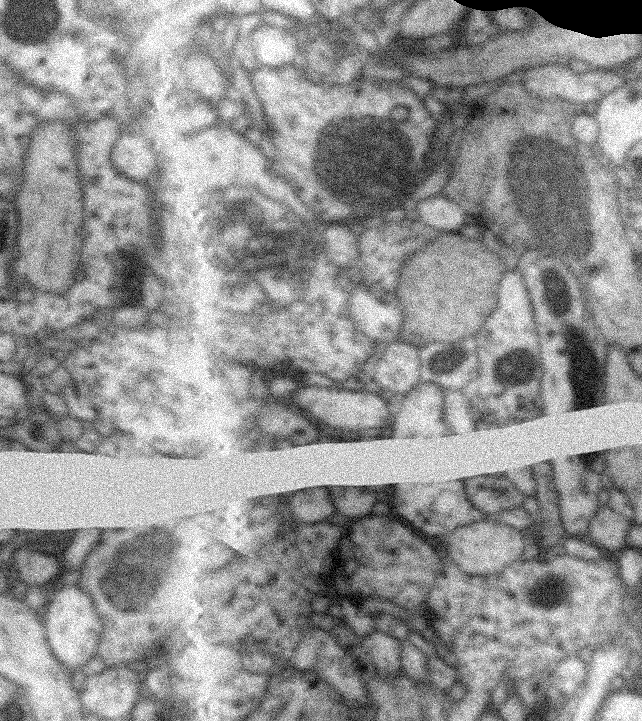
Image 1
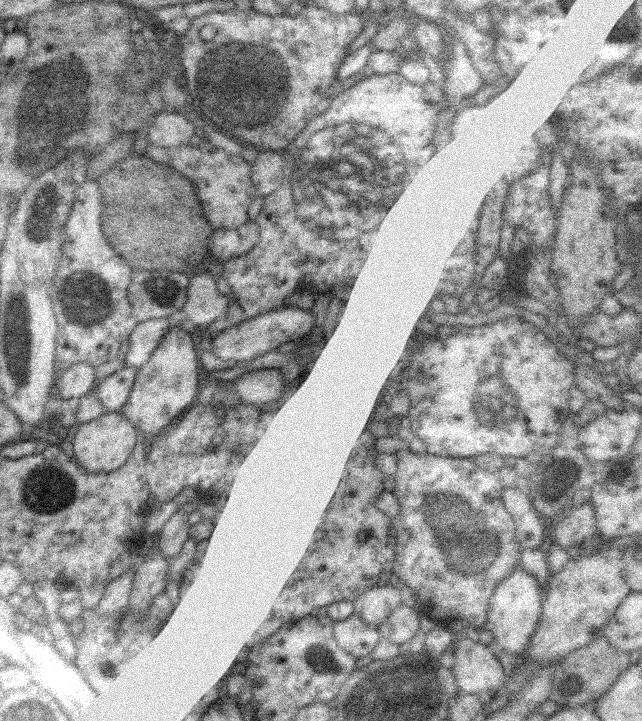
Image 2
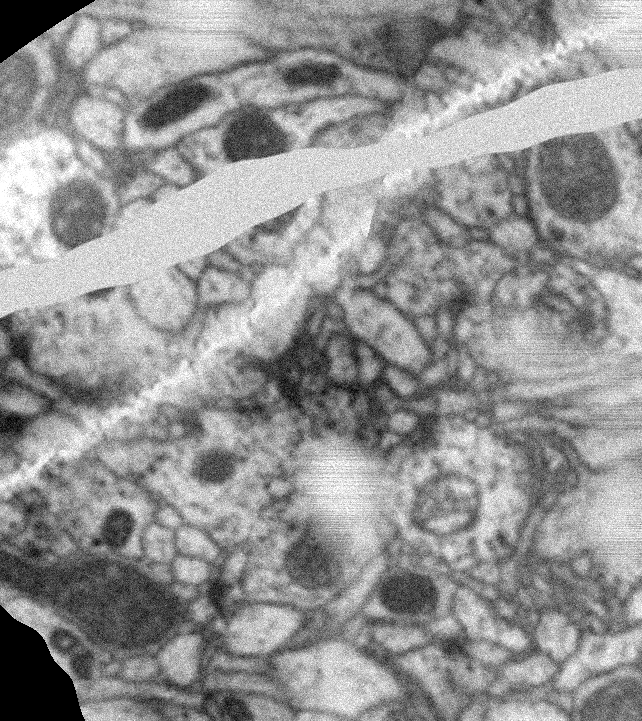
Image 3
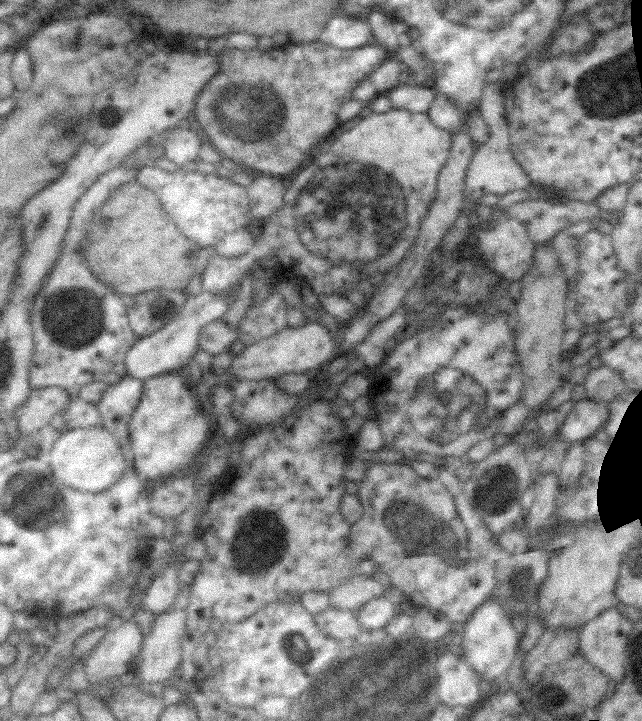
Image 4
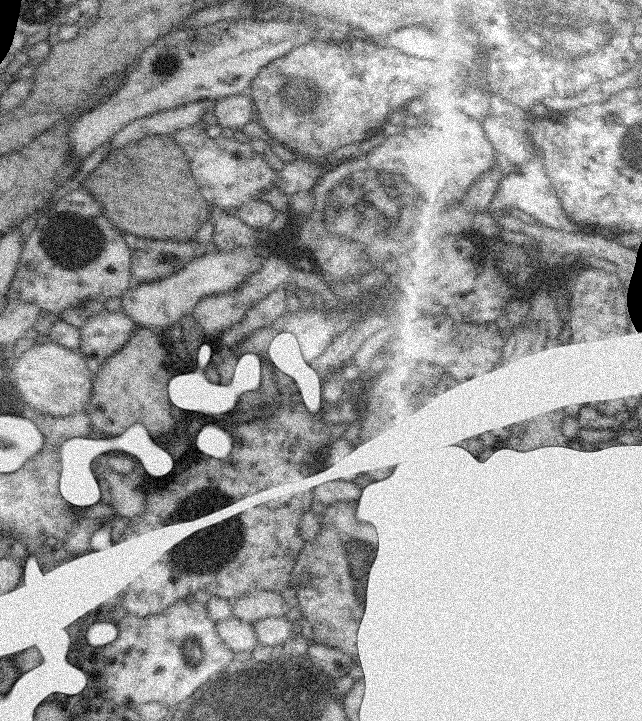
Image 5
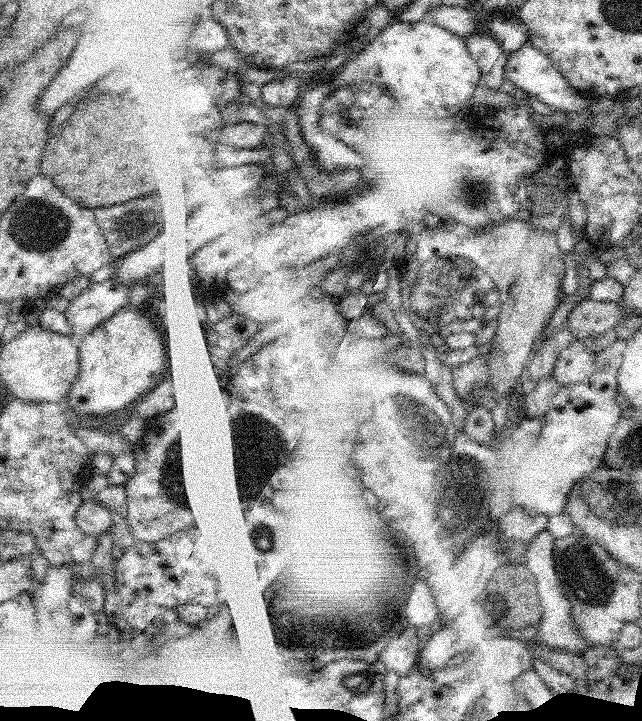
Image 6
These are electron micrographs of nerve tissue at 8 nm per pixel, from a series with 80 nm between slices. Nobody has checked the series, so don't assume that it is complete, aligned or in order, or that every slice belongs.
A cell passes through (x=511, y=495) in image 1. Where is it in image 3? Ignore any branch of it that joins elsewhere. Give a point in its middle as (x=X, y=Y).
(x=47, y=222)

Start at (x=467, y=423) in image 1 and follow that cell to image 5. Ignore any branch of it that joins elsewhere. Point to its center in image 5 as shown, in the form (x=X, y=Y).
(x=153, y=305)

